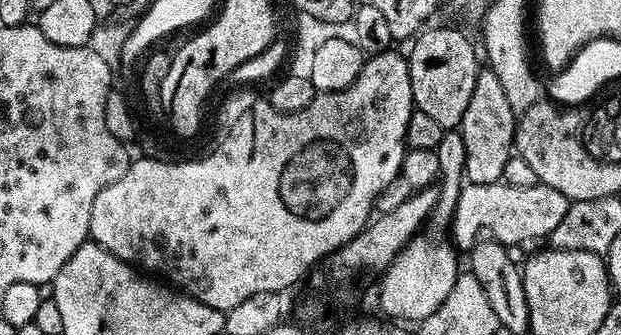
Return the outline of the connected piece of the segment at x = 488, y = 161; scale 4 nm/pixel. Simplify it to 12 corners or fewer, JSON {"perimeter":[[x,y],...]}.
{"perimeter":[[480,69],[461,127],[468,183],[500,181],[517,116]]}

